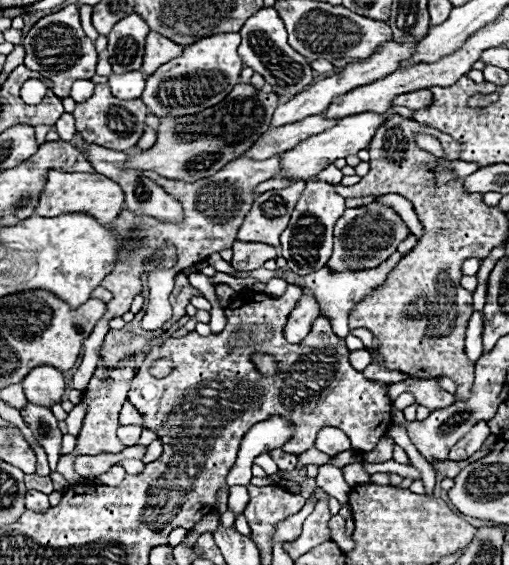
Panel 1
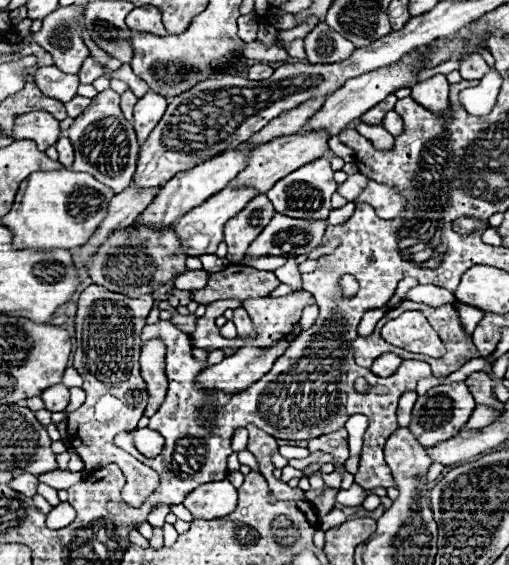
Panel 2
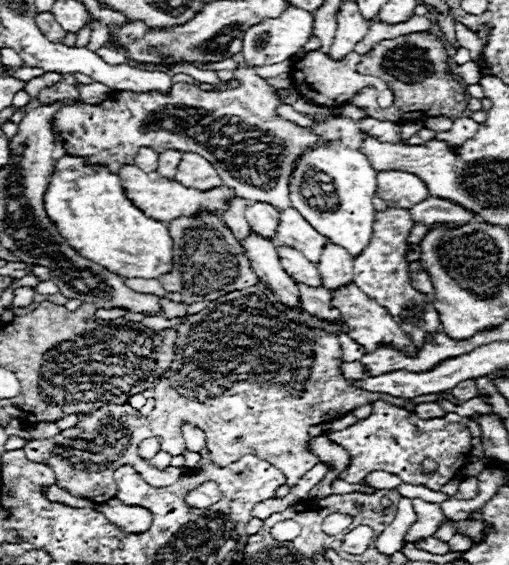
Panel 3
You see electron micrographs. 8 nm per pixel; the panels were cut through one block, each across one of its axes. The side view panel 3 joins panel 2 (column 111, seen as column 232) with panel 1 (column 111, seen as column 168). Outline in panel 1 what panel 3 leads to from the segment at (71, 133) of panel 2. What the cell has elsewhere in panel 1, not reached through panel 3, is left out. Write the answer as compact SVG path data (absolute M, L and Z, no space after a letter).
M98 84L94 90L94 96L88 98L86 102L76 104L74 108L74 118L76 118L76 130L84 138L84 142L100 144L110 150L122 150L126 152L128 148L136 146L144 132L144 118L148 114L148 108L142 100L118 100L112 96L110 86Z

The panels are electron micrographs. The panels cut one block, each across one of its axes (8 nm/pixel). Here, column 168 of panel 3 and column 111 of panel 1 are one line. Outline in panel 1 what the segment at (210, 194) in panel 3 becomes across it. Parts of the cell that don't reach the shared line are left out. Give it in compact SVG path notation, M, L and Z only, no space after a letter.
M52 170L48 174L46 186L38 198L36 214L54 216L54 214L78 212L78 214L90 214L92 218L98 218L98 222L102 222L102 224L110 224L120 214L122 204L124 204L122 188L102 174L78 174L78 172Z

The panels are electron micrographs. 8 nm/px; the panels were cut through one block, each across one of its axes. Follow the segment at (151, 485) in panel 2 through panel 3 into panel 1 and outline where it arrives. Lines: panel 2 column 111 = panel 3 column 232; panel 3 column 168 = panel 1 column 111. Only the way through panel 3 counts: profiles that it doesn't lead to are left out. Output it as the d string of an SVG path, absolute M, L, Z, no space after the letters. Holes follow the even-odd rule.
M128 356L126 360L122 360L120 366L116 366L116 368L106 368L104 362L98 362L98 368L96 368L88 388L82 392L82 402L86 402L86 416L82 422L82 430L76 438L76 448L66 458L60 458L58 468L56 468L70 484L82 482L82 478L76 476L76 472L72 468L72 456L96 455L102 451L116 454L125 448L116 432L120 427L119 414L127 400L132 378L134 378L134 356ZM112 466L106 474L102 474L102 476L100 476L100 484L114 486L114 484L118 484L122 478L124 478L124 470L122 470L120 466Z

